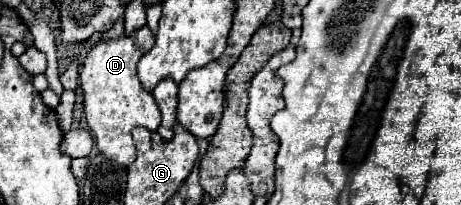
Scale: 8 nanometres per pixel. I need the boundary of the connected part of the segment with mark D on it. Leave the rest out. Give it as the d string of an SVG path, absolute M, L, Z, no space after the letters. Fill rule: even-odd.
M145 25L137 29L133 35L111 41L97 41L83 61L79 81L83 89L83 111L87 117L87 127L97 139L97 149L107 155L111 161L119 165L131 165L137 151L131 137L133 127L147 127L157 131L161 123L159 107L149 91L143 89L137 77L137 61L153 47L155 37L151 29Z

